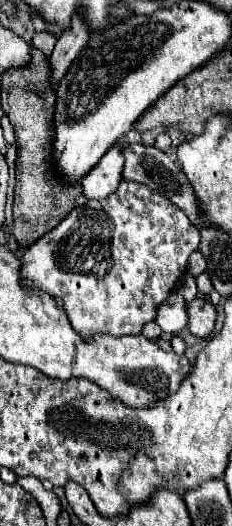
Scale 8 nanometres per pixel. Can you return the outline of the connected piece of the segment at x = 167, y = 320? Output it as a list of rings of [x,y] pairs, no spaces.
[[[171,293],[165,299],[165,305],[161,305],[161,309],[157,309],[155,323],[161,327],[163,333],[175,335],[181,329],[185,329],[185,325],[187,325],[185,317],[187,317],[187,313],[185,313],[185,299],[179,293]]]

